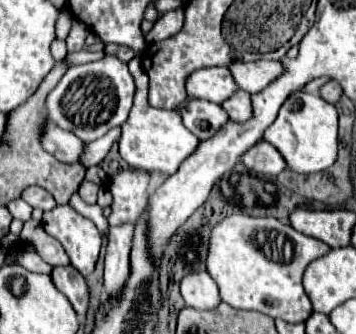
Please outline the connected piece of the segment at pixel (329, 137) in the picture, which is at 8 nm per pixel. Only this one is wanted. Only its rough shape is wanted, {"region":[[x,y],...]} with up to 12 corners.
{"region":[[295,92],[265,130],[297,174],[337,158],[337,110]]}

